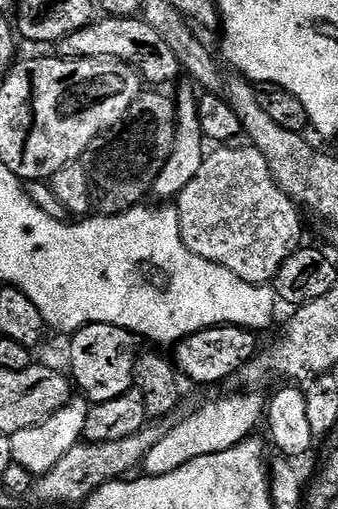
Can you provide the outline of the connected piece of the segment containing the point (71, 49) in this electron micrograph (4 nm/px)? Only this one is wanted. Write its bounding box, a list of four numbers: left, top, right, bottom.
[55,17,183,85]

